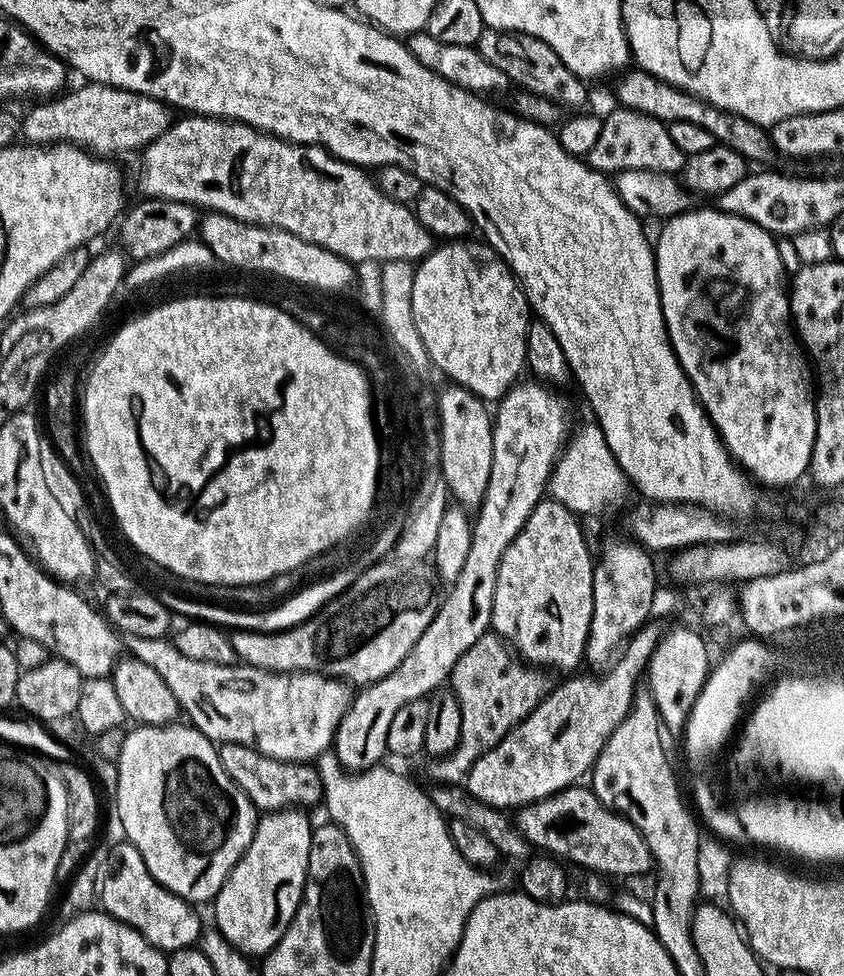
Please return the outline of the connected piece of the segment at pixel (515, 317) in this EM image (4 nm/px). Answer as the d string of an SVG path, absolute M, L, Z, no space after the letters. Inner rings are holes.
M444 242L433 247L432 251L415 265L414 286L412 287L412 309L414 310L414 326L418 326L418 335L422 338L422 346L426 346L428 357L437 369L441 368L451 383L470 390L485 402L498 402L511 390L512 385L521 379L520 371L526 368L526 330L530 323L530 305L524 297L524 290L516 280L516 275L508 269L508 263L495 252L487 242L468 244L469 242Z

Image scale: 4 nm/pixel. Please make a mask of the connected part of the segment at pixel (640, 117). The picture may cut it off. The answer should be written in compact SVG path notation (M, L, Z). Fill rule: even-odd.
M616 106L609 116L602 119L602 134L590 149L586 163L596 172L615 174L622 170L658 170L679 173L686 157L670 138L668 125L658 118L636 112L632 108Z

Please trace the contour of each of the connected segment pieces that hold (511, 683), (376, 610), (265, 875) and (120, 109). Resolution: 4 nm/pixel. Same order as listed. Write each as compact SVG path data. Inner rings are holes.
M489 630L482 638L478 638L478 642L474 642L474 646L470 646L470 650L466 650L466 654L462 654L462 658L458 658L458 662L452 667L450 677L450 691L458 698L462 710L462 738L459 751L464 752L465 764L432 762L428 768L429 778L436 780L432 782L437 785L459 785L467 777L469 766L478 762L478 758L482 758L482 754L486 754L494 746L498 746L498 742L502 742L505 734L514 726L518 726L518 722L522 722L528 717L536 709L538 702L548 696L554 687L553 681L548 681L548 676L547 671L536 666L529 666L525 661L514 658L513 649L495 632Z
M377 562L363 569L347 590L335 596L329 604L321 606L310 619L293 628L286 628L283 632L233 631L232 645L237 661L249 668L261 668L267 672L318 672L321 676L335 676L352 686L367 686L381 680L402 662L402 658L406 658L414 642L422 638L437 609L434 603L437 599L436 588L432 585L434 572L427 563L412 562L407 566L388 563Z
M299 807L264 812L256 821L250 846L244 851L239 862L233 866L232 873L218 890L214 901L216 907L214 926L224 935L224 940L230 942L230 946L234 946L249 958L267 956L268 951L280 941L282 934L286 934L298 910L304 893L306 866L310 858L310 838L314 827L313 821L308 821L308 815L307 811Z
M81 83L81 88L73 92L65 91L55 98L45 99L37 108L32 108L22 116L22 136L27 143L47 146L50 144L72 144L75 148L83 148L93 156L101 158L120 158L123 152L143 150L153 144L159 136L174 122L174 112L169 105L158 98L147 96L141 92L131 92L125 88L115 88L109 84Z

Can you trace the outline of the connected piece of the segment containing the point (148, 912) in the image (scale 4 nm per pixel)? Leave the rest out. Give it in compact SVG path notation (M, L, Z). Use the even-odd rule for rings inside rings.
M121 842L107 849L104 856L104 866L100 870L98 904L103 911L110 913L115 920L138 930L138 934L142 934L142 938L146 938L146 942L150 942L165 954L191 949L199 941L202 931L200 916L196 913L199 911L181 896L175 896L173 892L166 890L153 878L146 862L142 862L142 854L138 854L138 850L133 844Z

